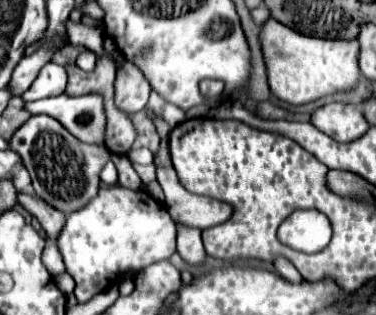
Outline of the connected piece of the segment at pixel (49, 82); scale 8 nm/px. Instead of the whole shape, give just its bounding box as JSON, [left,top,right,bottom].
[21,63,67,101]

